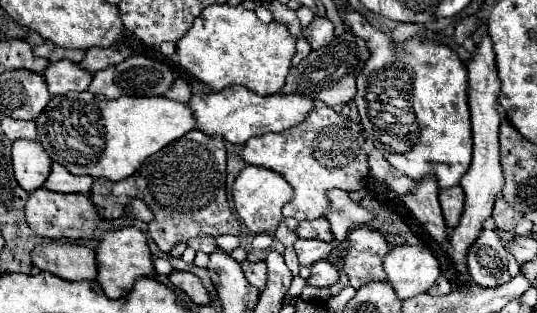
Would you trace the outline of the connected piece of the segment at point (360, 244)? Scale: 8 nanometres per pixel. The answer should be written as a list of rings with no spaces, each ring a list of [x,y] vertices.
[[[357,226],[349,234],[349,248],[343,270],[349,276],[353,288],[361,288],[369,282],[385,282],[383,258],[391,250],[381,232],[367,226]]]

